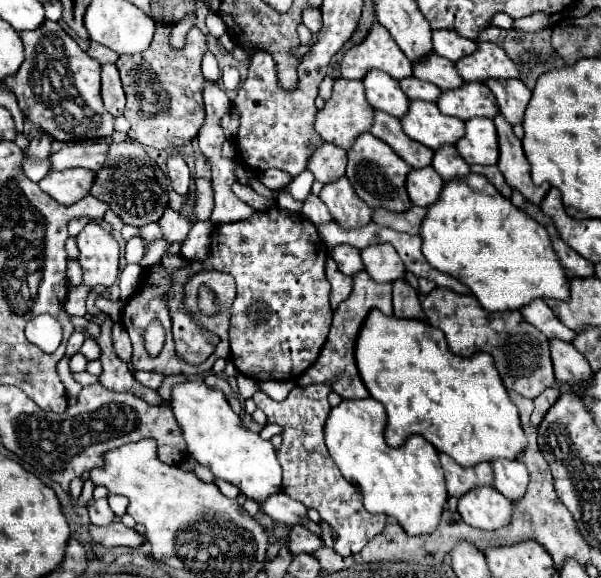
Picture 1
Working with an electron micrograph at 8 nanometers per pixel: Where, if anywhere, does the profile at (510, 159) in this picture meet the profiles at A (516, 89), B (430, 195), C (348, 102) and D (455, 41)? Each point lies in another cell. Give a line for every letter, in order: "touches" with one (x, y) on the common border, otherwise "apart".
A: touches (505, 119)
B: apart
C: apart
D: apart

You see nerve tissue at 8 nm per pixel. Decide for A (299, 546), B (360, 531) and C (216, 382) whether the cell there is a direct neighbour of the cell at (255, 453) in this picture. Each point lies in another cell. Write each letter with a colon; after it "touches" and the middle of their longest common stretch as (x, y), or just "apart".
A: apart
B: touches (281, 470)
C: touches (217, 389)

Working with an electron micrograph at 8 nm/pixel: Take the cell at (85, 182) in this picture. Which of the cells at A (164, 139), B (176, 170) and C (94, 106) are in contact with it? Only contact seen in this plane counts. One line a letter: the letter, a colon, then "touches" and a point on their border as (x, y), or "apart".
A: apart
B: apart
C: apart

